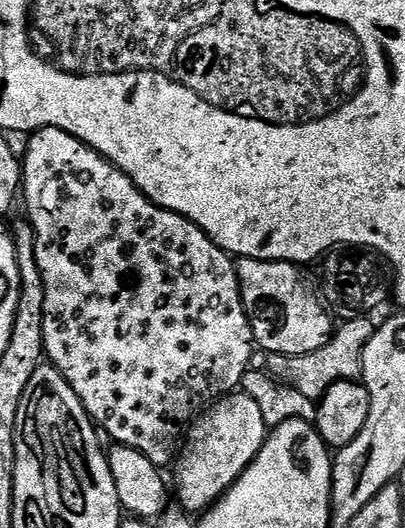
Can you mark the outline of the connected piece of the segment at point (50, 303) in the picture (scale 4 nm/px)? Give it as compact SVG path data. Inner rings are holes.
M49 126L35 131L29 138L32 139L28 142L28 151L22 154L22 202L28 205L26 218L36 233L36 259L44 289L44 352L47 361L55 370L62 372L70 388L74 388L78 400L82 400L88 417L105 435L108 433L113 438L113 443L142 452L146 460L158 467L171 467L185 427L213 402L233 393L253 365L252 329L240 299L236 263L191 220L154 205L117 166L86 143L64 130Z

